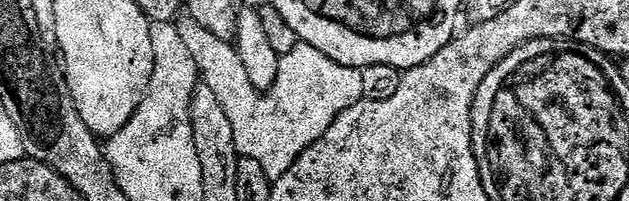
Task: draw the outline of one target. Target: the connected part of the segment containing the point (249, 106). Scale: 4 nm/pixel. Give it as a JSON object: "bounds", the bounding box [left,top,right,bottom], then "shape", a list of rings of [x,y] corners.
{"bounds":[178,20,364,180],"shape":[[[191,20],[179,23],[178,29],[182,36],[182,44],[190,48],[190,56],[194,56],[194,64],[200,69],[202,82],[217,96],[223,112],[226,112],[226,120],[230,120],[232,142],[236,145],[237,155],[241,159],[249,158],[250,161],[257,162],[268,180],[281,178],[292,167],[294,160],[298,160],[298,156],[302,156],[302,152],[306,152],[306,148],[310,148],[310,144],[318,141],[326,132],[326,128],[334,124],[339,114],[346,112],[346,108],[364,98],[362,69],[338,64],[330,60],[330,56],[318,52],[318,48],[305,42],[297,41],[289,55],[280,56],[278,74],[272,81],[271,88],[261,92],[250,84],[246,68],[242,68],[240,57],[236,55],[236,47],[231,41],[206,32],[206,28]]]}

